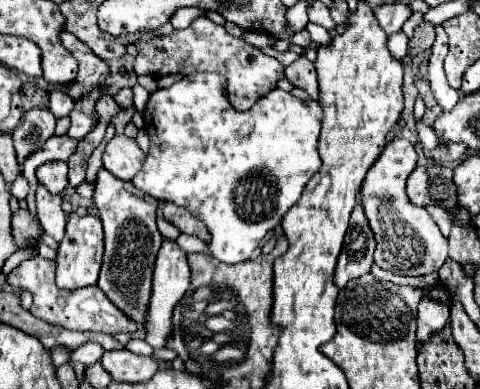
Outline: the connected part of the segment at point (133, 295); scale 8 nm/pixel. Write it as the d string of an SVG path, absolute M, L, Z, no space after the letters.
M101 168L95 180L93 202L105 230L105 256L97 286L119 310L133 318L137 326L143 326L151 296L151 274L157 252L163 244L163 238L155 226L158 201L137 189L131 181L113 178L105 168Z

